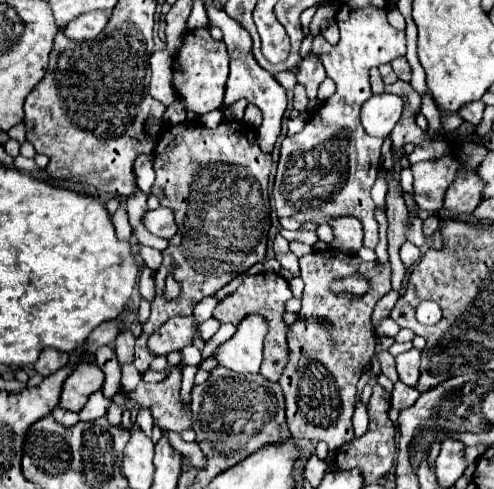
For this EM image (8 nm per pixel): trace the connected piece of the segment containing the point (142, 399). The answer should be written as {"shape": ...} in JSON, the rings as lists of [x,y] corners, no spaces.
{"shape":[[[175,366],[173,372],[161,382],[155,382],[155,384],[139,382],[139,386],[133,392],[127,394],[127,408],[131,410],[135,404],[147,406],[153,412],[153,420],[157,420],[161,428],[167,428],[167,430],[173,430],[173,432],[191,430],[191,406],[181,400],[179,390],[181,390],[181,366]]]}

